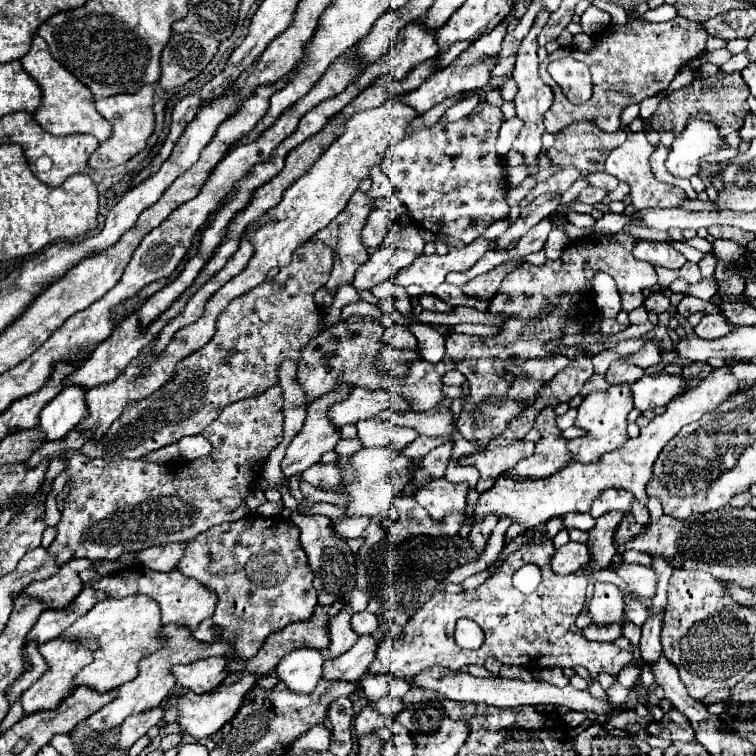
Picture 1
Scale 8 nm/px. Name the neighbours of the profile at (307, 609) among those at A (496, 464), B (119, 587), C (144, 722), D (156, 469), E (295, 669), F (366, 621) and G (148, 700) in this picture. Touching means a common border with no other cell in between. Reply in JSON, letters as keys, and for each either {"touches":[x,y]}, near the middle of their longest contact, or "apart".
{"A":"apart","B":{"touches":[205,588]},"C":"apart","D":{"touches":[218,524]},"E":"apart","F":"apart","G":{"touches":[214,642]}}

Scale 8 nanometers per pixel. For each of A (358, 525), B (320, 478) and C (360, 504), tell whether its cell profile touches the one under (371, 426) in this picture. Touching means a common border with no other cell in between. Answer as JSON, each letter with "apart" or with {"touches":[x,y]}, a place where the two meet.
{"A":"apart","B":"apart","C":{"touches":[383,446]}}

